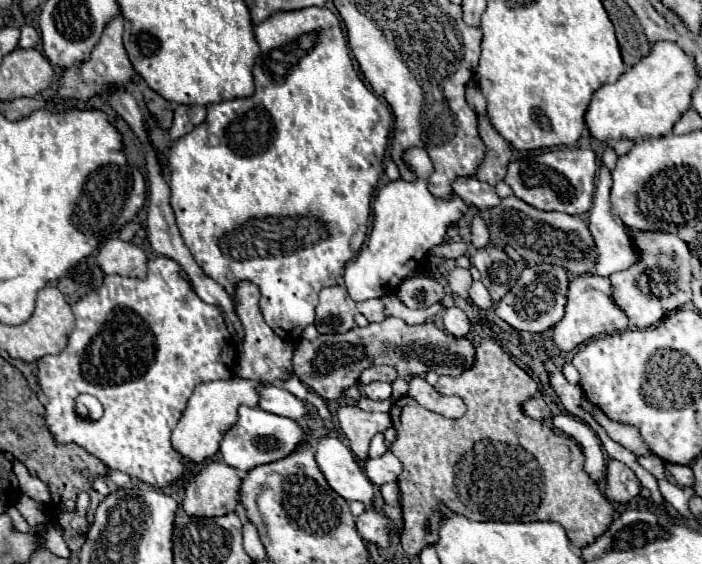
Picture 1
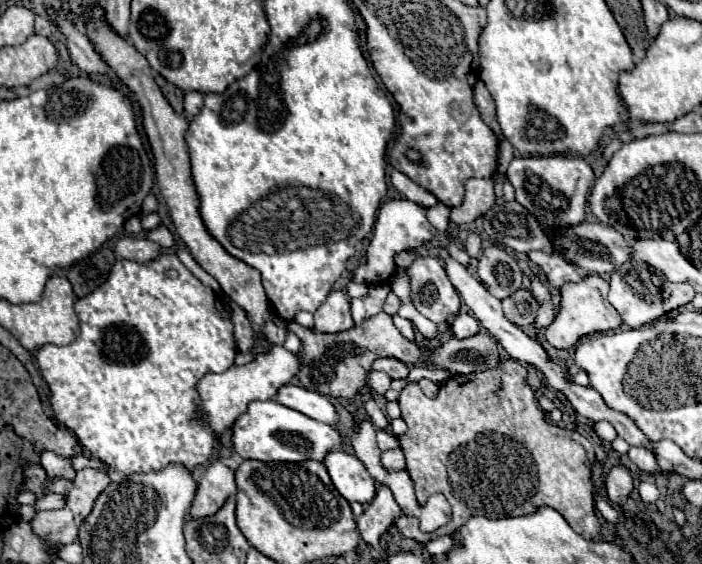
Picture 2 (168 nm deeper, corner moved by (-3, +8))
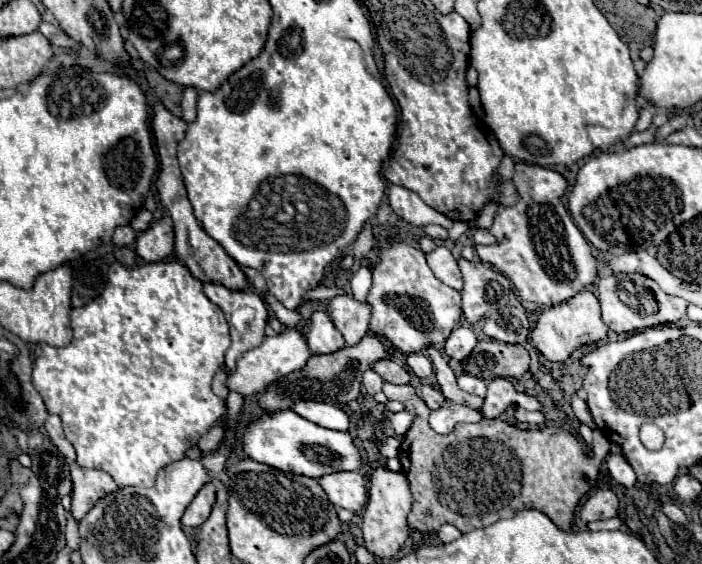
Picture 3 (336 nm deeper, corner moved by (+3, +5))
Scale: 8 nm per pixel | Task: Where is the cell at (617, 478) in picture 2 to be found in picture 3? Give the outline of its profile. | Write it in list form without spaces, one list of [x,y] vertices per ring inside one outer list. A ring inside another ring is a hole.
[[[598,490],[580,510],[580,518],[584,522],[592,520],[604,520],[604,518],[614,518],[618,514],[620,500],[612,490]]]

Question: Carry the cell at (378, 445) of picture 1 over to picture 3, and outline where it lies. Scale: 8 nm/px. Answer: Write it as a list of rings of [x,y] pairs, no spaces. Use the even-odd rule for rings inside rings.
[[[384,436],[384,440],[378,444],[378,450],[384,458],[394,458],[398,454],[398,448],[400,448],[400,442],[394,436]]]

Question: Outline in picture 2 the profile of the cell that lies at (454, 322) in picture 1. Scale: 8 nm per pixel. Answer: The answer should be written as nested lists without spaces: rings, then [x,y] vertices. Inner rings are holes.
[[[462,311],[462,313],[458,313],[454,317],[452,331],[454,331],[456,339],[468,339],[468,337],[472,337],[472,335],[476,335],[480,331],[480,325],[478,325],[478,321],[470,313]]]

